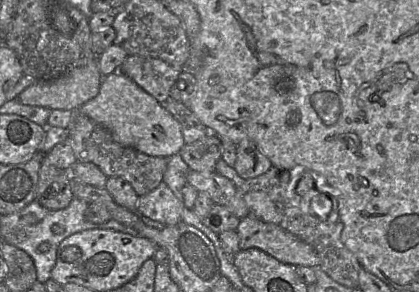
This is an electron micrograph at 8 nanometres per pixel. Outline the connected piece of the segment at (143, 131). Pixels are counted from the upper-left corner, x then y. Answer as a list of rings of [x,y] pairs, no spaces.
[[[121,70],[104,76],[97,96],[78,110],[109,130],[121,145],[150,156],[169,158],[185,145],[179,122]]]

